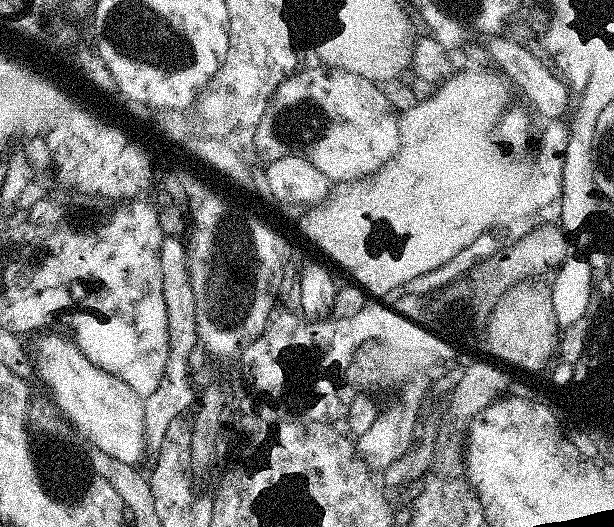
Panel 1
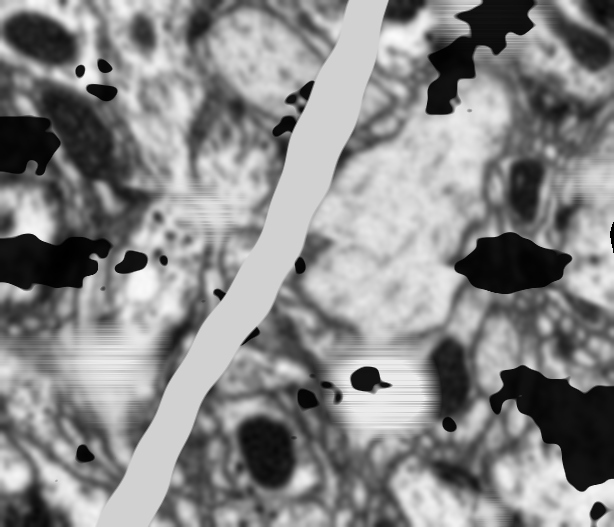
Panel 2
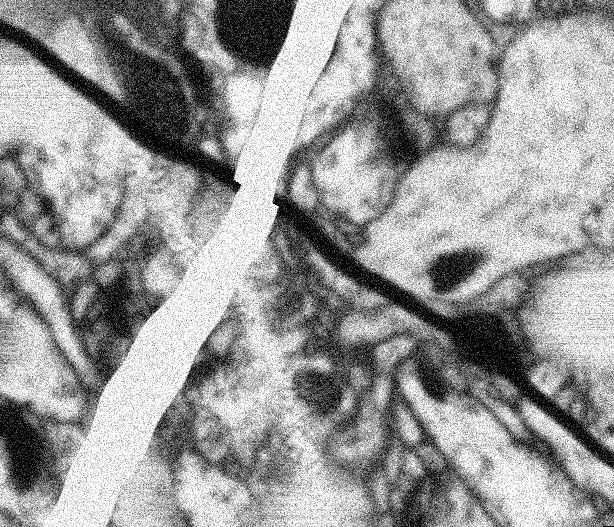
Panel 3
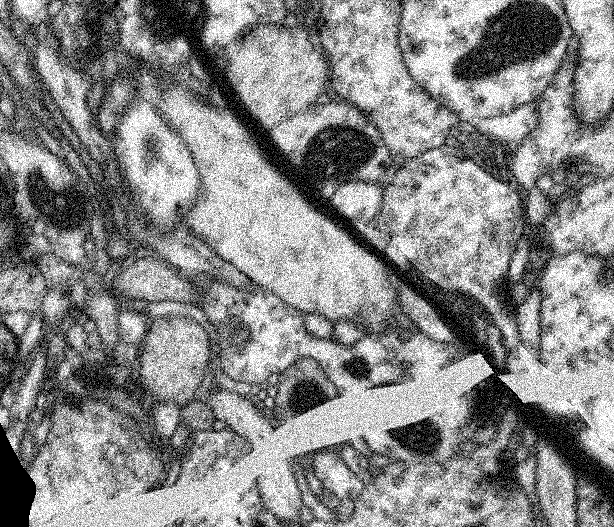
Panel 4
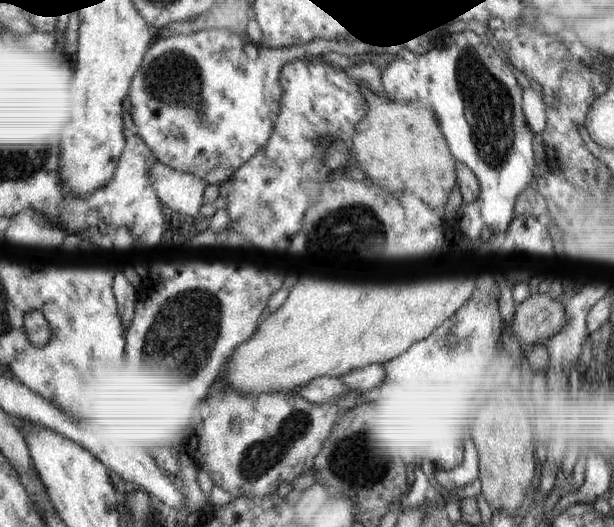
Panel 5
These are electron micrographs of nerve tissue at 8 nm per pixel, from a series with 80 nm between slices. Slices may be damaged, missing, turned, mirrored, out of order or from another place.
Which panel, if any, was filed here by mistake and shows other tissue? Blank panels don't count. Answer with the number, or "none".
none

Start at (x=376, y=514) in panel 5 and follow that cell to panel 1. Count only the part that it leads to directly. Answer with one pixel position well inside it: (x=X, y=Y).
(x=375, y=371)

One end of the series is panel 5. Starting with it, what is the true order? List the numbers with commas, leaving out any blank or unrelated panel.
5, 4, 1, 2, 3

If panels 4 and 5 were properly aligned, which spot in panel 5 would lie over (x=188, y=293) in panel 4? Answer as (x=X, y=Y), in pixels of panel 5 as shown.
(x=494, y=338)

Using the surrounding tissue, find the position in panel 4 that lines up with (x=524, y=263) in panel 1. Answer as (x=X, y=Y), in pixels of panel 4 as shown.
(x=176, y=285)

